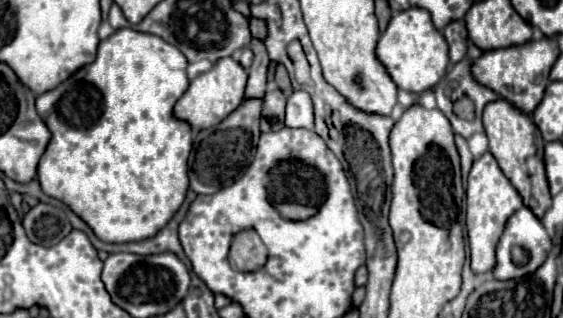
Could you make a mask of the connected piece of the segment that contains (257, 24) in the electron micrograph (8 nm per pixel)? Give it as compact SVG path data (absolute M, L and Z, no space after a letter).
M248 18L248 24L250 24L250 32L252 32L254 38L258 38L258 40L264 40L266 38L266 22L264 20Z

